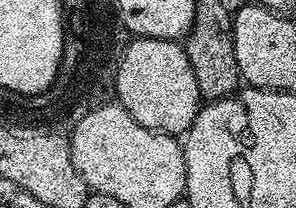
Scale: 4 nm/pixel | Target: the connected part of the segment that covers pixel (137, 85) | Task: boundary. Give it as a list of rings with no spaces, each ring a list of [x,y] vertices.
[[[133,36],[124,46],[124,54],[116,72],[115,100],[142,127],[150,127],[155,133],[183,135],[194,123],[202,108],[202,98],[198,91],[198,79],[194,79],[194,67],[186,55],[180,41],[167,41],[153,37]]]

